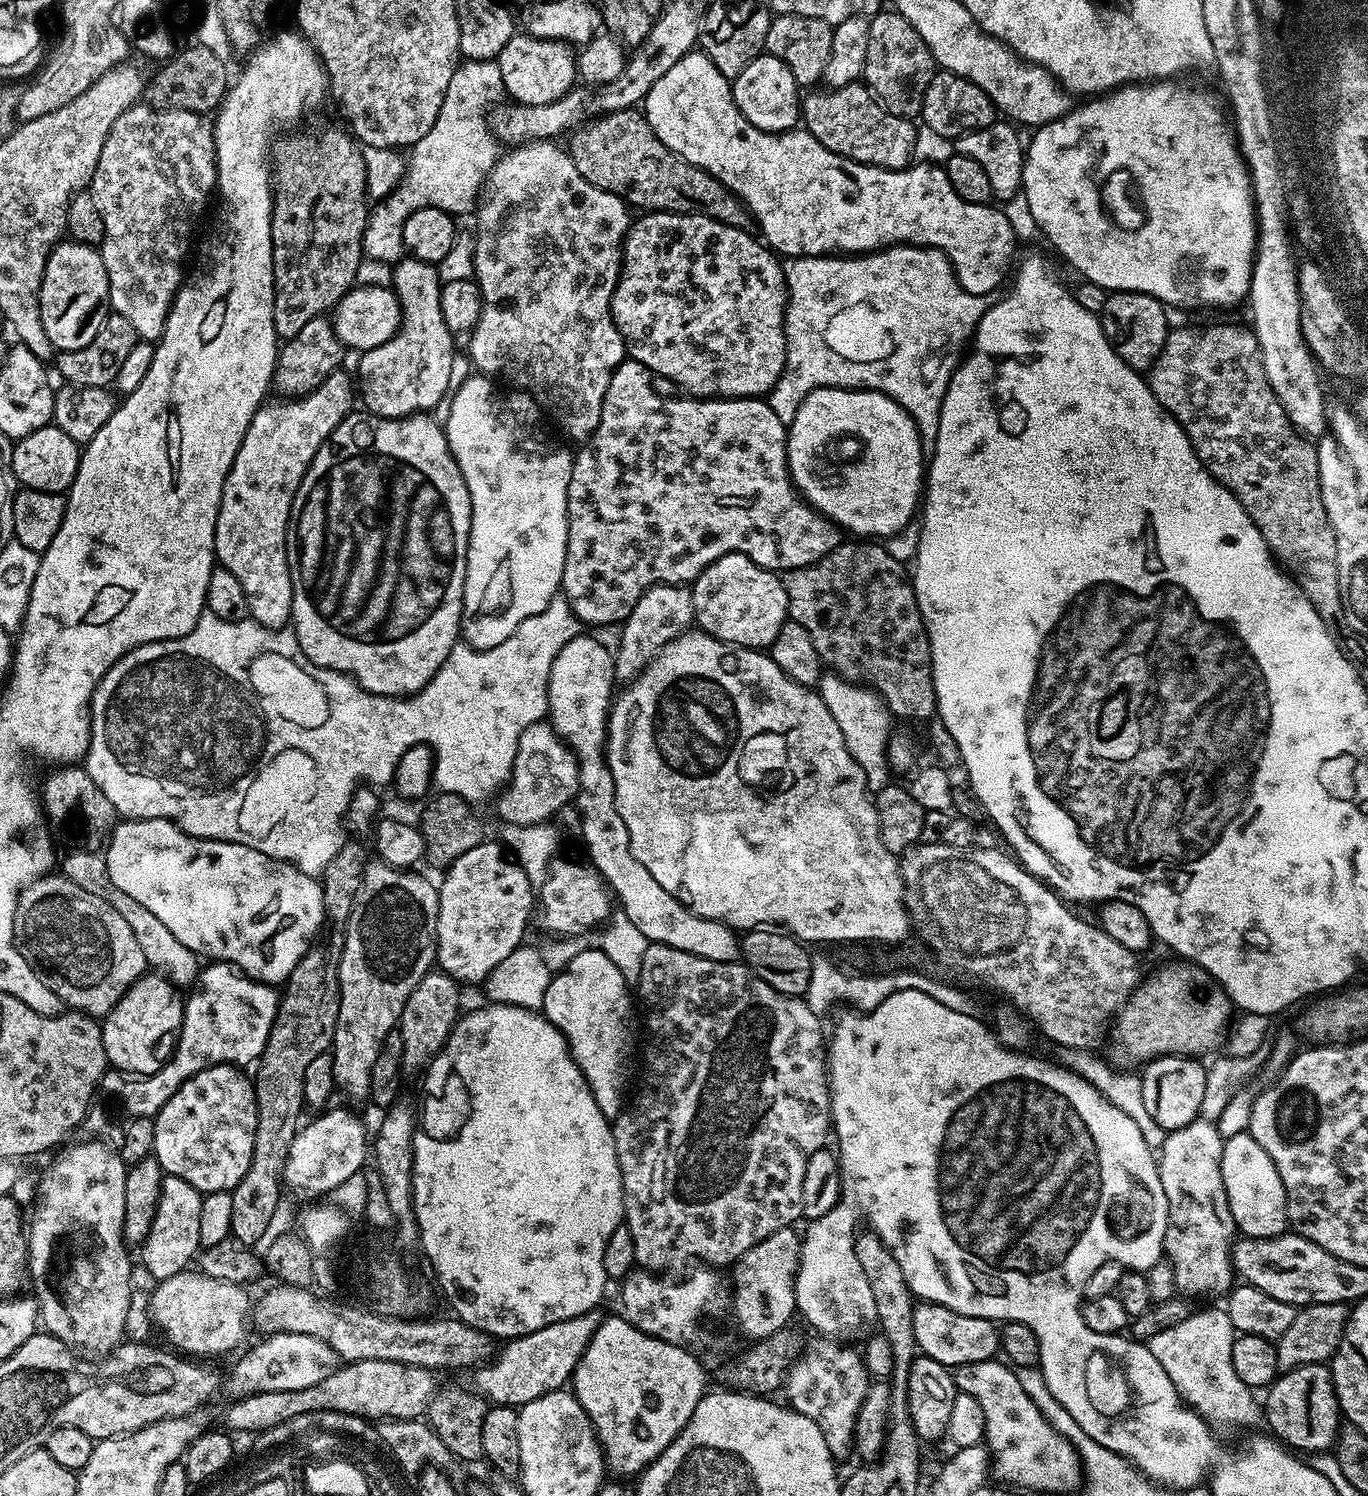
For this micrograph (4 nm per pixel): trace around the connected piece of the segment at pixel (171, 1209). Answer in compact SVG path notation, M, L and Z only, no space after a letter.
M165 1175L160 1184L160 1197L156 1203L156 1213L150 1226L150 1234L146 1234L140 1256L144 1259L144 1268L159 1282L174 1274L185 1271L188 1264L197 1259L201 1251L200 1235L202 1234L202 1202L204 1196L190 1182L177 1176Z

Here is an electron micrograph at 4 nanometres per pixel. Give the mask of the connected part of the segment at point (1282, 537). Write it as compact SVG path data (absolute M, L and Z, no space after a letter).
M1216 324L1205 332L1173 327L1146 379L1154 398L1184 427L1202 466L1238 498L1242 510L1246 510L1254 526L1258 526L1273 557L1287 569L1306 598L1310 598L1322 622L1331 625L1332 620L1339 621L1344 604L1340 601L1338 586L1336 539L1326 518L1326 506L1322 506L1316 446L1296 431L1286 410L1282 410L1282 402L1278 402L1266 378L1255 332L1251 327L1239 328L1236 324Z

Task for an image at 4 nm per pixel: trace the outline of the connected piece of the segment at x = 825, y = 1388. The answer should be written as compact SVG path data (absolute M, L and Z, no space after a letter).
M816 1338L793 1361L782 1385L782 1392L788 1395L790 1407L820 1427L826 1438L826 1446L830 1446L832 1459L837 1462L843 1462L848 1455L853 1455L852 1431L870 1383L863 1355L857 1349L855 1352L852 1348L844 1347L848 1346L835 1340Z

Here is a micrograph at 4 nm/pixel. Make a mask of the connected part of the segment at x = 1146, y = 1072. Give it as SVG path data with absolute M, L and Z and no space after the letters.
M1159 1056L1143 1065L1139 1073L1142 1099L1147 1113L1164 1132L1176 1132L1198 1119L1207 1078L1205 1065L1200 1063L1199 1059L1190 1056Z

